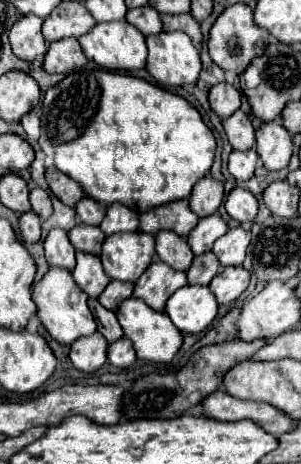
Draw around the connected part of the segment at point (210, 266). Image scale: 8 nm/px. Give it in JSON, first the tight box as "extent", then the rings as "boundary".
{"extent":[186,251,220,285],"boundary":[[[208,251],[200,257],[194,257],[190,269],[186,271],[188,273],[188,283],[190,285],[208,285],[218,271],[220,271],[218,259],[212,251]]]}

